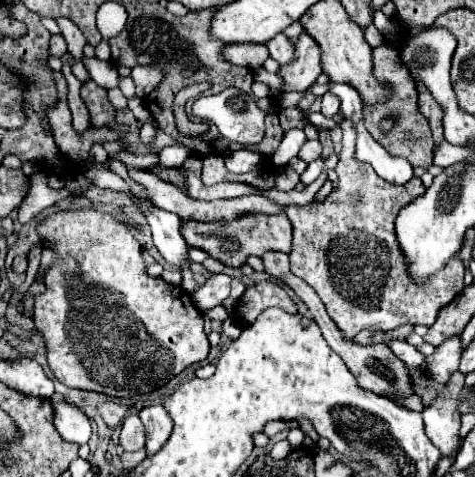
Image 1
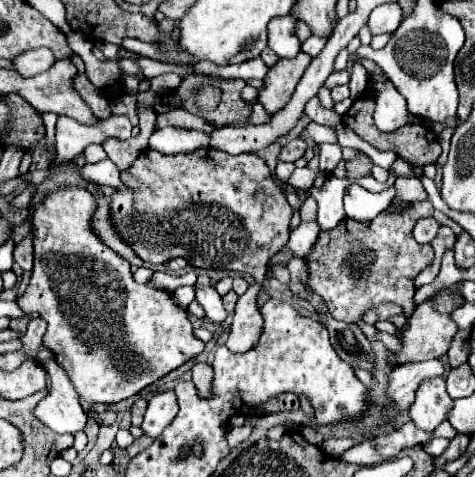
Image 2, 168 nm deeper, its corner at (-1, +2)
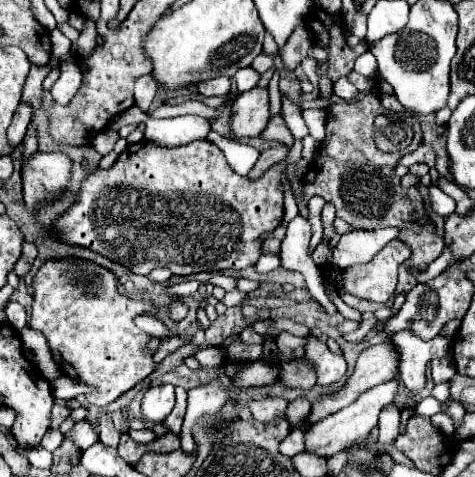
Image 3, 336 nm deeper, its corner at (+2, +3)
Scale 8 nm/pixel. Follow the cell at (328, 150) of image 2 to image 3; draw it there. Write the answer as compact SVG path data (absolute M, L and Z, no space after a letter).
M312 108L312 110L304 110L302 112L304 116L304 122L310 130L310 136L316 140L316 142L322 142L324 140L324 134L326 134L326 114L322 108Z

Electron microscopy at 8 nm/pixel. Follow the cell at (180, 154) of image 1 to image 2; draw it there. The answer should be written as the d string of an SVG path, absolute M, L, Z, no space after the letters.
M157 127L149 137L149 147L165 153L191 153L201 147L209 147L209 135L195 129L181 129L181 127Z

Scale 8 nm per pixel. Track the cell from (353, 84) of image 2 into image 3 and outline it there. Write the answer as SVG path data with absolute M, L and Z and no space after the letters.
M356 2L356 18L354 18L354 28L352 28L352 34L362 42L366 38L366 16L360 14L360 4Z

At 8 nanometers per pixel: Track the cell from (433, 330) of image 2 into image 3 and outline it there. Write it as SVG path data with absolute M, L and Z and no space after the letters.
M388 338L386 342L382 344L376 344L376 346L368 346L366 350L362 350L362 354L358 356L358 362L356 362L356 368L354 368L354 374L348 378L348 382L344 384L344 388L336 394L330 394L330 396L322 396L318 402L312 404L312 412L310 412L310 422L318 422L322 420L324 416L328 416L330 412L336 412L348 404L352 404L362 392L366 392L368 388L374 388L382 382L388 382L392 380L396 374L398 374L398 364L400 364L400 354L396 350L396 346L392 344L392 338Z

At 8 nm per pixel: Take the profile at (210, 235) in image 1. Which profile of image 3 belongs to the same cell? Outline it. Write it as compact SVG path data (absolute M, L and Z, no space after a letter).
M140 140L138 144L130 144L116 160L116 164L108 170L96 170L94 174L90 174L82 188L80 194L76 198L76 204L56 222L56 230L58 236L64 242L70 244L78 244L78 246L86 246L92 248L96 252L100 252L102 256L124 264L126 268L130 268L134 274L150 274L154 268L158 266L168 266L172 270L172 274L176 276L188 276L188 274L196 274L196 272L216 272L216 270L226 270L226 268L234 268L234 270L242 270L248 266L254 266L262 254L262 234L272 234L280 224L282 224L282 216L284 216L284 188L282 188L282 174L286 172L286 164L274 164L270 170L266 170L260 178L252 180L248 176L238 176L226 162L224 152L208 142L208 140L196 140L192 144L186 146L178 146L178 148L164 148L158 144L152 144L150 140Z

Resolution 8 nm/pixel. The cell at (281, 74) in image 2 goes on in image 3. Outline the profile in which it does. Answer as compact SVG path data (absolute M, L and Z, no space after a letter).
M252 88L240 94L232 106L232 132L242 136L258 136L270 120L270 92L268 88Z

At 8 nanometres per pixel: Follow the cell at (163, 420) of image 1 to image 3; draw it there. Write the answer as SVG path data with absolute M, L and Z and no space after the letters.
M162 384L150 388L142 398L142 416L146 422L160 424L174 408L174 386Z

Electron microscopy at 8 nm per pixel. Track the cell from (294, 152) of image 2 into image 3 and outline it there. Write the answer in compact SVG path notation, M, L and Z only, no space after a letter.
M278 144L278 146L272 146L272 148L264 150L264 152L260 154L260 158L258 158L256 166L254 166L254 168L252 168L252 172L248 174L248 178L262 176L268 168L272 168L272 166L274 166L274 164L278 164L278 162L282 162L282 160L286 158L286 154L288 154L288 146L284 146L284 144Z

